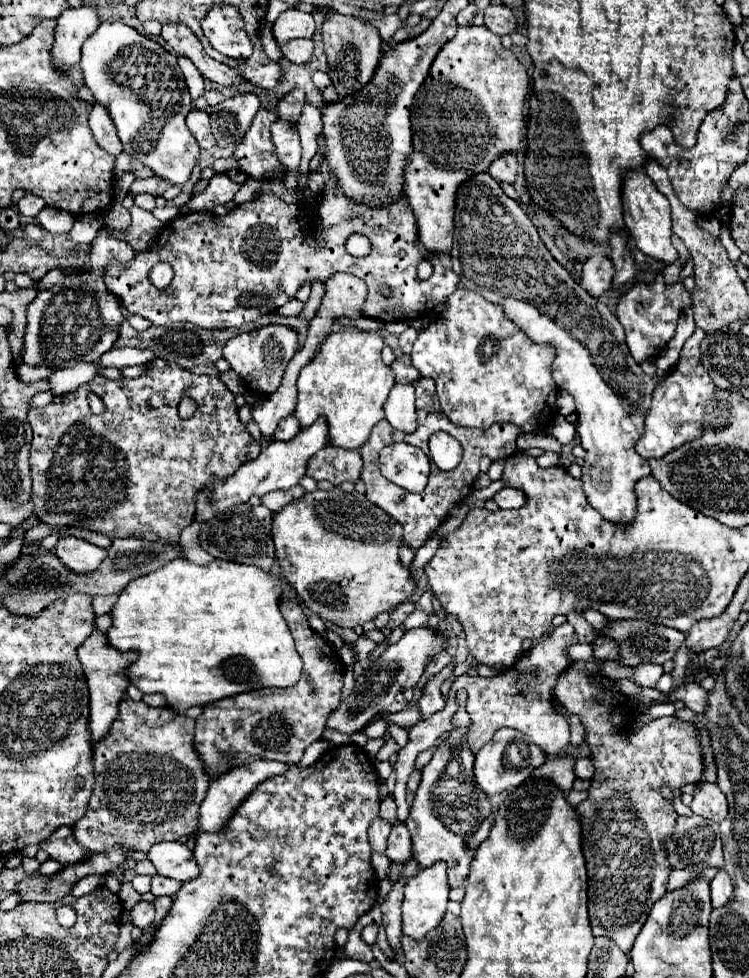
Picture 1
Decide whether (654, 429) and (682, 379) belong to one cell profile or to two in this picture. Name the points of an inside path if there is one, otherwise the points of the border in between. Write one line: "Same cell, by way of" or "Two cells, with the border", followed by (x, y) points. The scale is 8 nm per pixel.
Same cell, by way of (690, 407)

